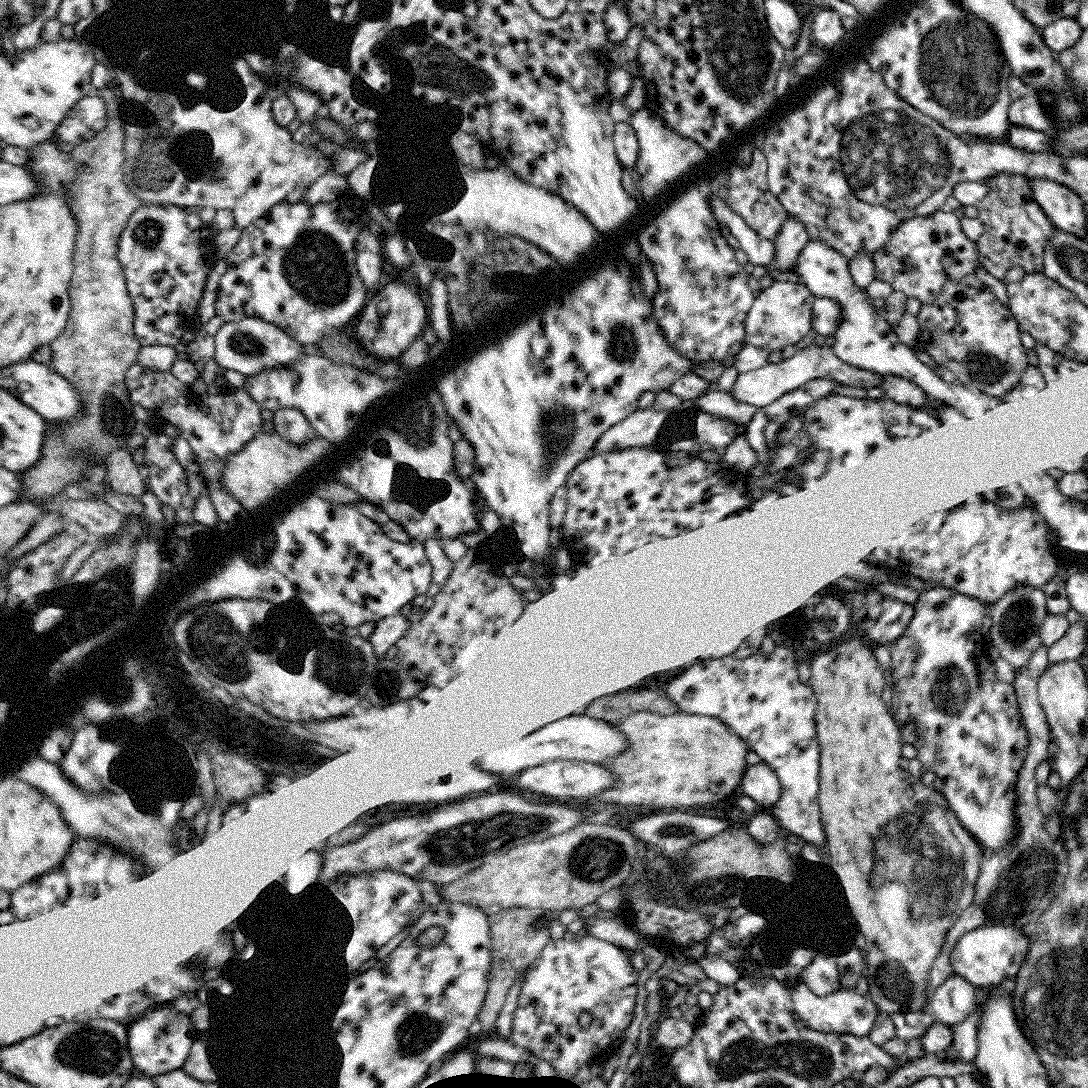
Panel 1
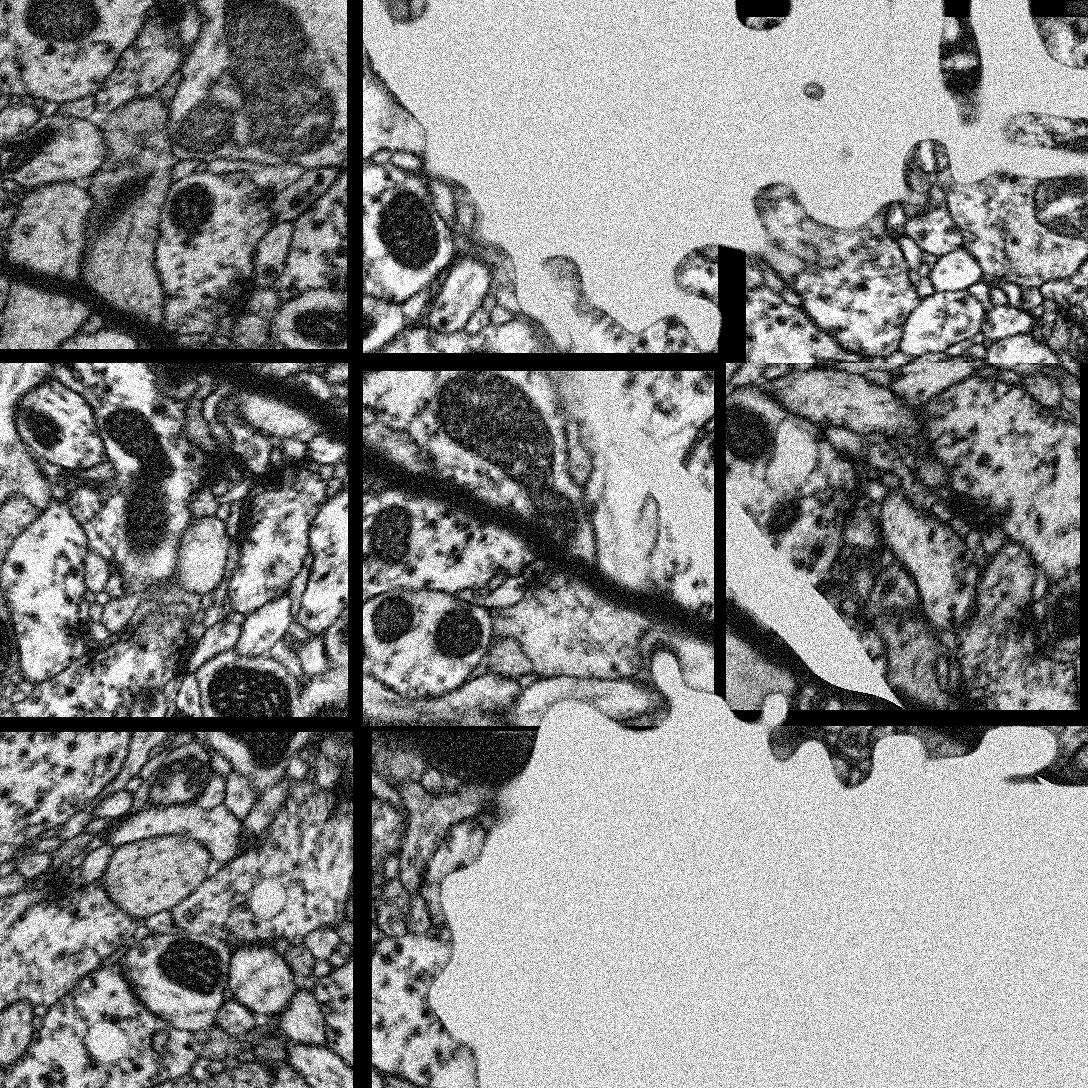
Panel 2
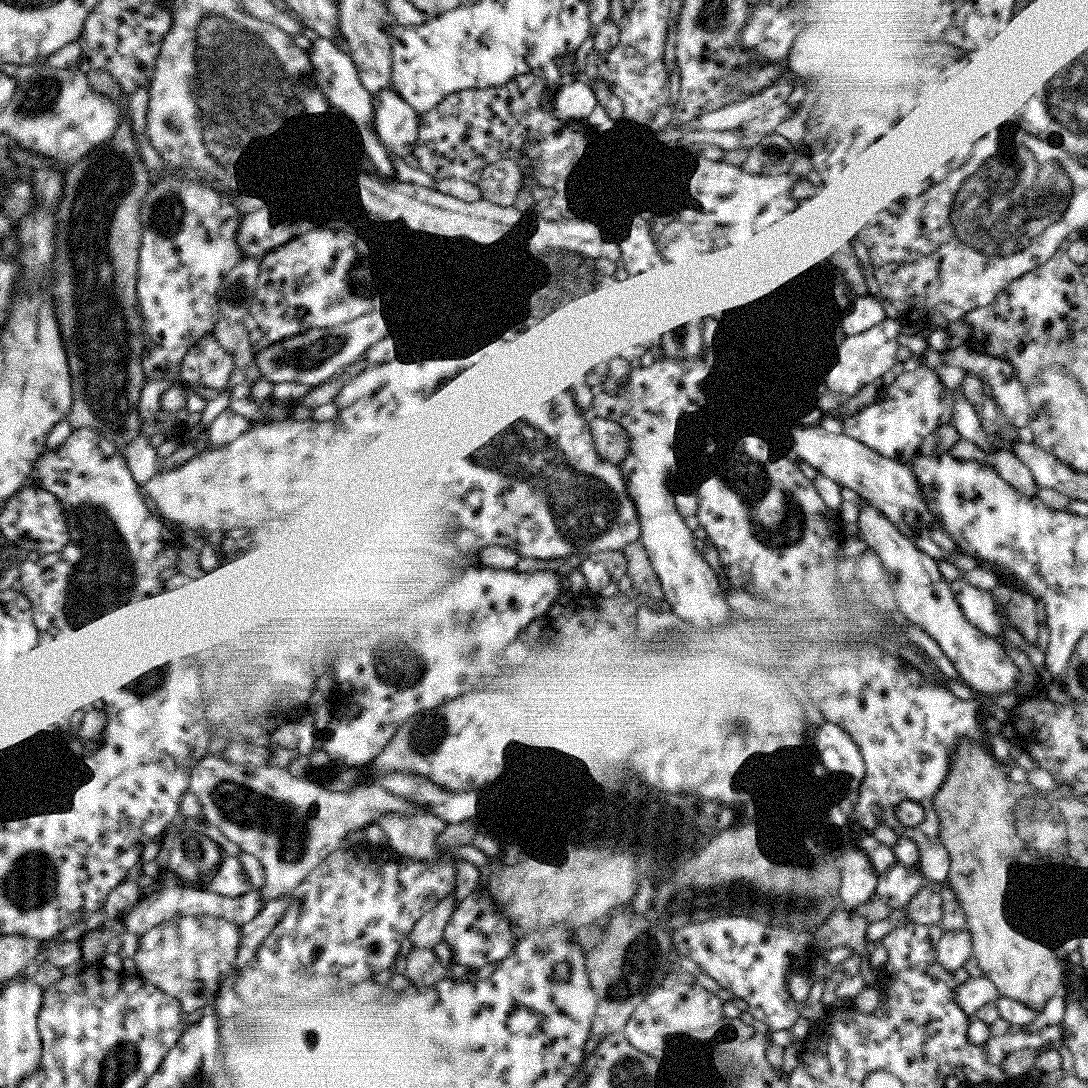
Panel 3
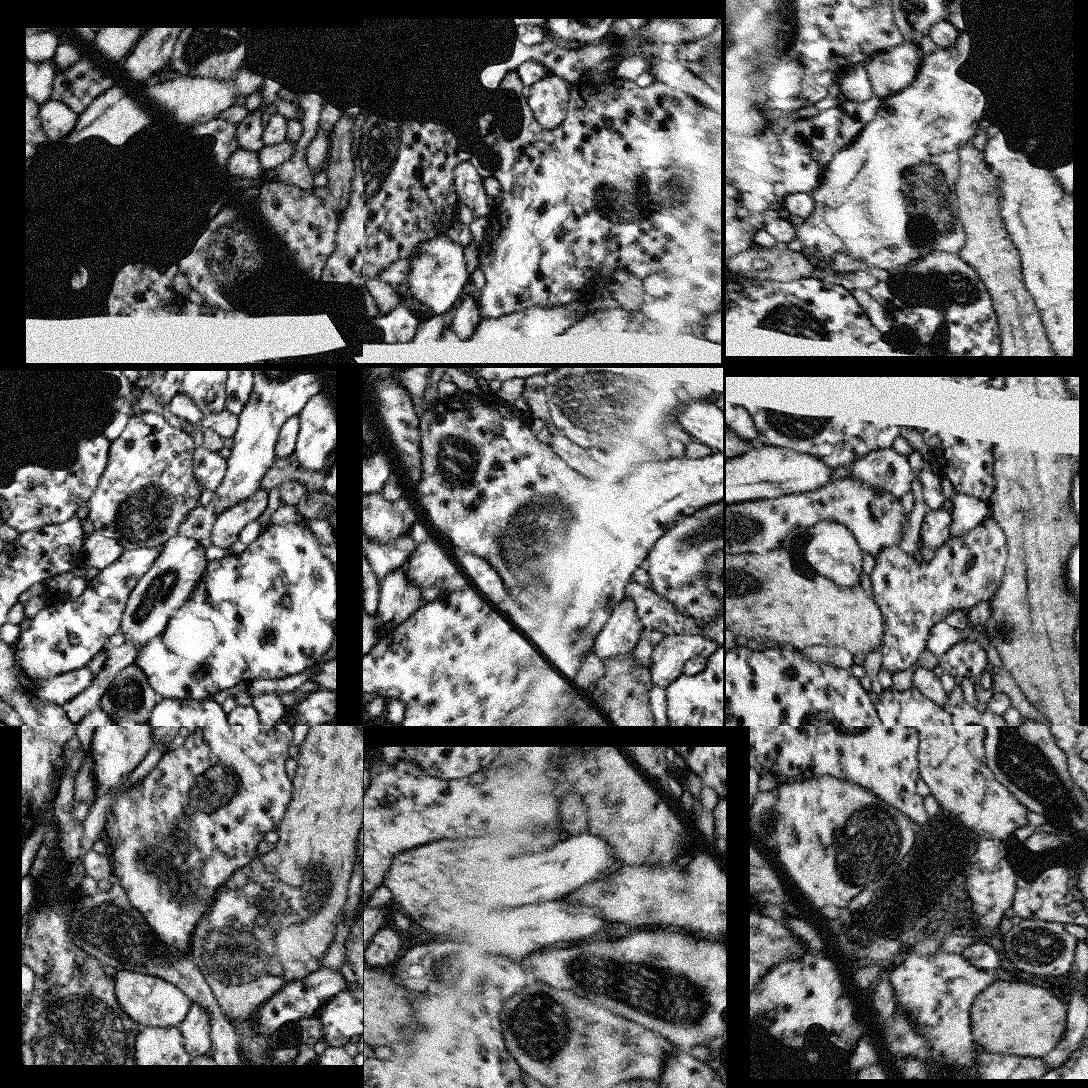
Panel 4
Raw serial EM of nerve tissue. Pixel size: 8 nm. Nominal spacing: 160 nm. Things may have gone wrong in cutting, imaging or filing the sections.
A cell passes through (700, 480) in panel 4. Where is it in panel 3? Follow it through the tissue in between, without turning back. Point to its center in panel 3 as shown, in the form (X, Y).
(663, 408)

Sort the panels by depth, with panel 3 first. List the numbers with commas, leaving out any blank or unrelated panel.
3, 2, 1, 4

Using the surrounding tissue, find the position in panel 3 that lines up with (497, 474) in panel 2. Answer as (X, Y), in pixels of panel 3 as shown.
(511, 484)

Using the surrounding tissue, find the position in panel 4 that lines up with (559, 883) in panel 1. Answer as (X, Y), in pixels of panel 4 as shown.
(586, 1059)

